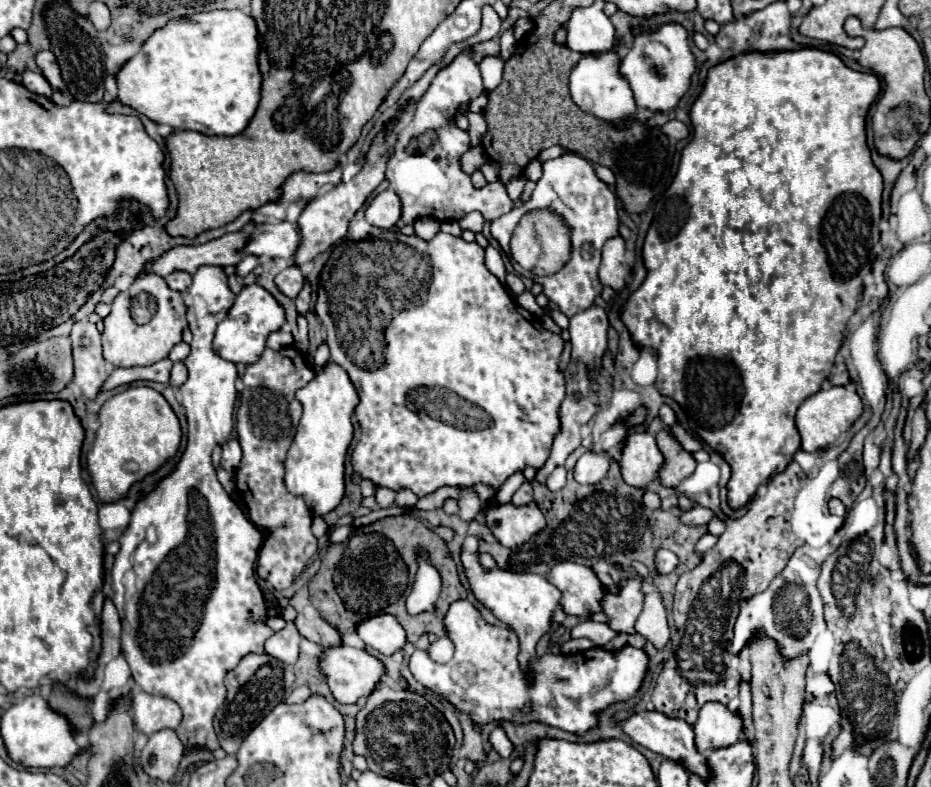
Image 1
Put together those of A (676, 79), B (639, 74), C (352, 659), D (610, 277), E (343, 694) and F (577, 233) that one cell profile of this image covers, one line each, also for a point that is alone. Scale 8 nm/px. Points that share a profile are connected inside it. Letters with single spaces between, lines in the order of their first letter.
A B
C E
D
F

